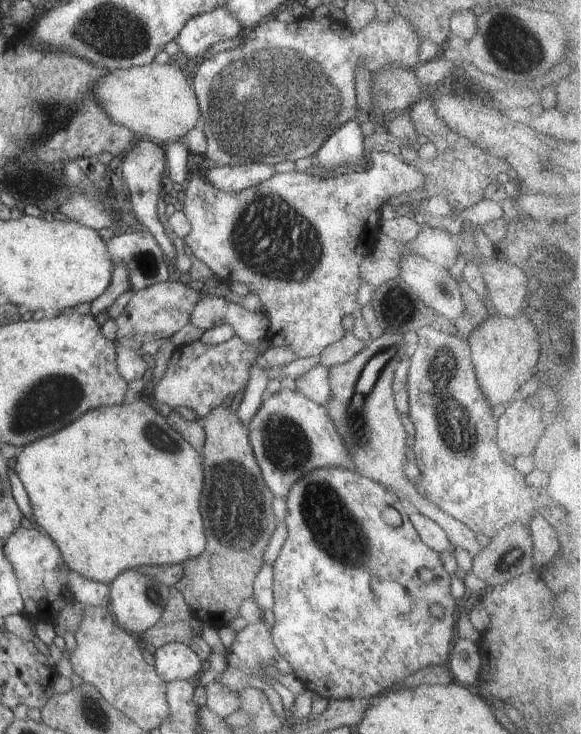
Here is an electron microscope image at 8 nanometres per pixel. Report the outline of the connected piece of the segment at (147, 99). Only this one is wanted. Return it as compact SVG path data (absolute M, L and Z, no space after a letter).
M152 62L141 67L109 71L106 76L93 82L91 93L112 122L125 126L137 136L147 136L161 146L182 140L192 127L197 126L200 118L199 104L190 79L183 73L183 66L160 66L159 63Z

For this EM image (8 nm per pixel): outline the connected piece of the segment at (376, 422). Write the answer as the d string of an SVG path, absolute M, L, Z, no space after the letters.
M383 333L378 338L372 338L349 361L329 368L331 397L324 408L340 433L356 470L362 476L385 486L401 501L406 500L416 506L418 513L426 514L426 517L442 527L454 549L464 549L475 556L483 547L478 543L474 531L440 510L432 501L426 500L427 496L418 494L414 481L409 480L404 472L404 466L409 461L406 458L406 446L410 440L394 403L392 382L398 362L411 350L402 333Z

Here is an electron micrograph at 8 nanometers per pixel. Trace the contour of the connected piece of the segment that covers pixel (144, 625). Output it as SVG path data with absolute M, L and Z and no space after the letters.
M130 569L120 573L110 584L110 611L115 616L117 624L126 632L138 638L152 628L158 621L162 621L163 612L169 601L170 587L162 584L153 576L148 576Z

